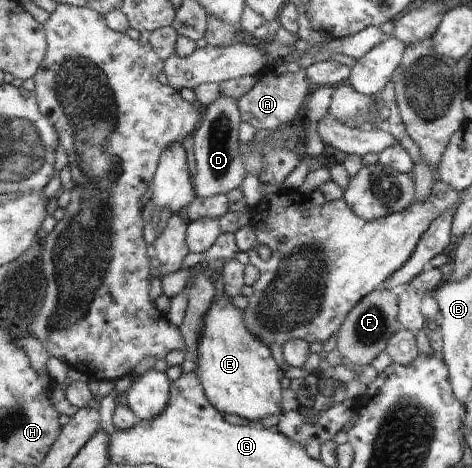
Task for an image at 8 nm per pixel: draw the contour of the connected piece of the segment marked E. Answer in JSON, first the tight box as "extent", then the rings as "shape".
{"extent":[194,294,283,425],"shape":[[[225,294],[221,297],[212,295],[196,341],[194,373],[204,388],[206,399],[219,412],[238,415],[250,421],[250,425],[256,425],[268,415],[281,413],[280,379],[283,373],[268,347],[246,331],[241,311],[228,302],[229,298]]]}

